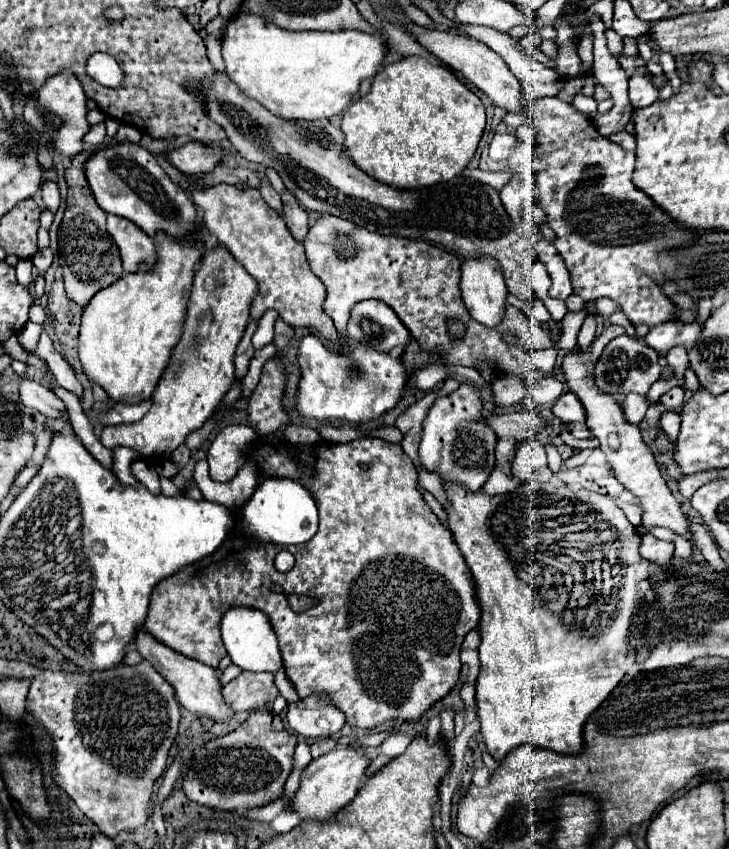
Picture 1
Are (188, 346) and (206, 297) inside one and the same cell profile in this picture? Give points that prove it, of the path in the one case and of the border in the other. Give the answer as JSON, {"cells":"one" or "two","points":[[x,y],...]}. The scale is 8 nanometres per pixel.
{"cells":"one","points":[[193,321]]}

